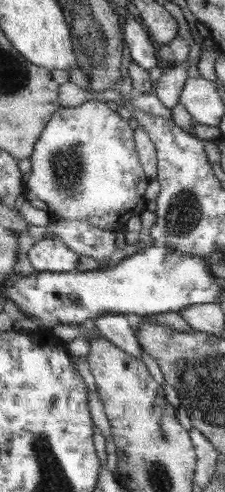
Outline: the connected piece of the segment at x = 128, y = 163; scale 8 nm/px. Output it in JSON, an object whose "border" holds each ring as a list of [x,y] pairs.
{"border":[[[106,101],[61,107],[46,123],[30,162],[32,172],[24,178],[26,196],[44,201],[52,221],[84,220],[115,233],[147,206],[144,190],[150,180],[140,163],[136,135]]]}

